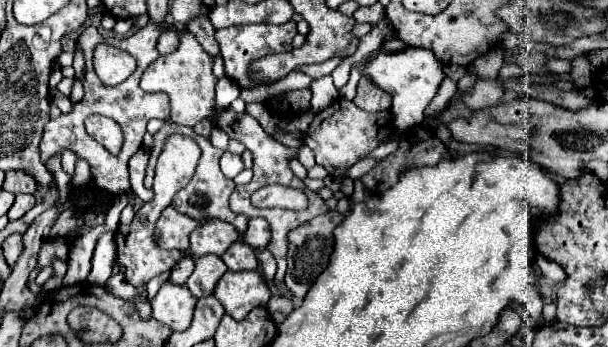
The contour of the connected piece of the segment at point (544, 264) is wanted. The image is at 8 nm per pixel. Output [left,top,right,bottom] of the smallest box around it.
[535,254,565,283]

